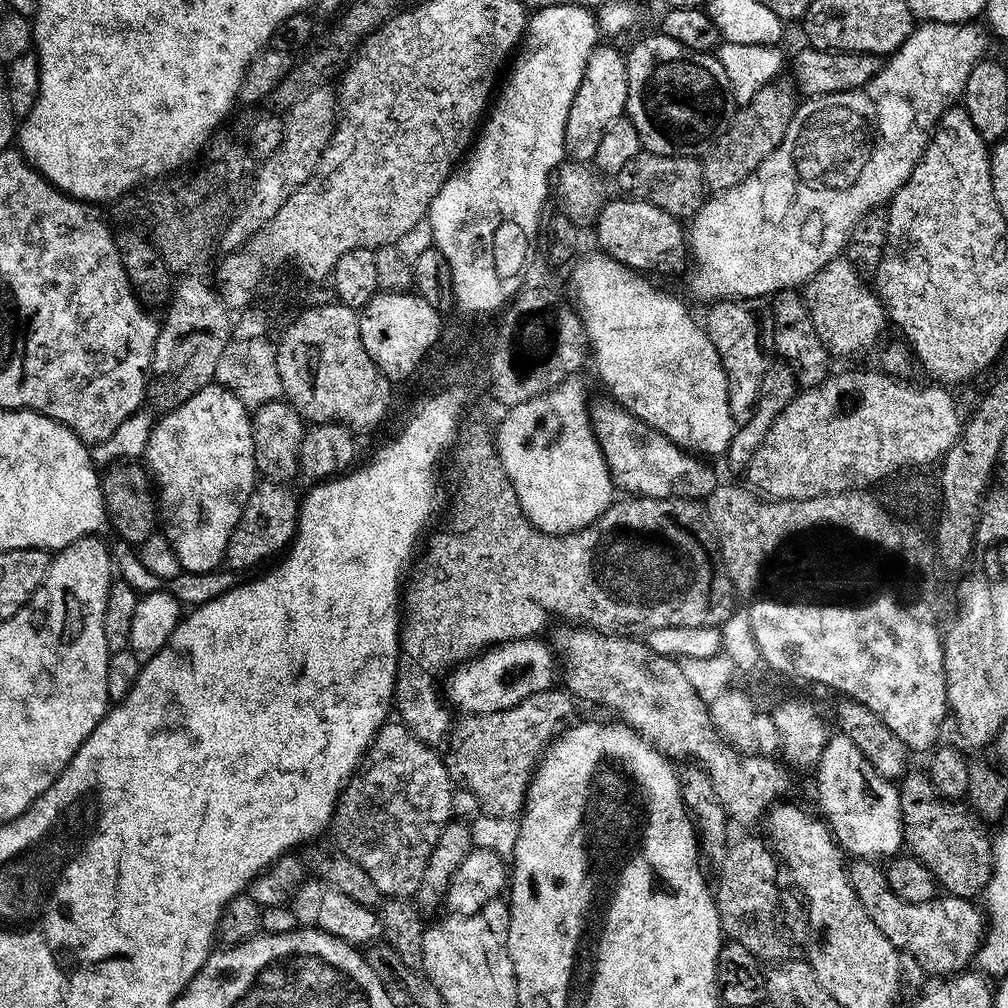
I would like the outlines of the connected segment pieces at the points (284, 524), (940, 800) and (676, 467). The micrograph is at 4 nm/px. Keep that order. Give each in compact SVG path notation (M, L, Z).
M261 479L253 488L234 530L230 534L230 542L226 546L224 564L232 567L236 572L244 572L247 568L252 568L255 564L260 564L263 560L271 561L277 554L283 553L291 545L293 538L296 537L296 522L300 518L300 506L298 496L288 489L287 483L279 480Z
M923 771L905 772L898 787L907 851L924 863L947 895L963 900L979 897L992 877L994 840L984 829L985 821L967 803L945 800Z
M603 399L591 405L592 429L604 455L608 472L612 475L613 485L617 489L625 488L625 493L654 498L707 498L714 491L718 477L708 465L711 463L705 462L699 455L684 451L646 422L619 407L615 400Z

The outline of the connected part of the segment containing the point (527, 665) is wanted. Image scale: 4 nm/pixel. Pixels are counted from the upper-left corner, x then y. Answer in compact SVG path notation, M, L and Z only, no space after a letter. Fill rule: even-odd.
M540 638L511 640L455 665L450 673L452 681L448 684L448 692L446 688L451 707L456 710L461 708L461 713L474 716L494 714L498 710L518 706L518 702L530 698L530 694L553 687L558 680L558 660L553 649L549 645L547 648L542 641Z

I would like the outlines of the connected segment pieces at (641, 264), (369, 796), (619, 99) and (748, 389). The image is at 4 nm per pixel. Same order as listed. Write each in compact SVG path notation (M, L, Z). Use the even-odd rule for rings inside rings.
M619 198L620 200L609 199L604 205L604 209L598 214L594 225L594 233L596 232L596 244L605 252L605 257L611 258L615 263L624 264L627 268L631 268L641 274L652 274L648 272L676 272L680 267L685 267L686 264L686 228L677 217L666 214L666 210L658 210L658 206L650 206L641 200L634 200L631 198Z
M385 722L376 731L376 737L365 752L356 775L348 779L336 800L330 825L331 839L342 850L342 854L346 854L346 858L354 858L354 862L358 862L358 866L370 874L381 897L397 900L415 897L426 870L426 862L430 862L430 853L448 821L453 819L451 796L454 781L448 773L445 757L436 752L439 751L433 745L422 743L406 725Z
M604 42L597 46L586 62L578 94L570 102L564 127L564 151L571 159L591 161L598 150L598 141L606 125L626 112L626 94L628 93L628 61L625 53L611 48L611 43Z
M763 299L717 300L708 312L706 331L724 367L730 398L730 418L739 426L750 421L759 398L759 387L766 370L774 363L772 350L772 309Z

